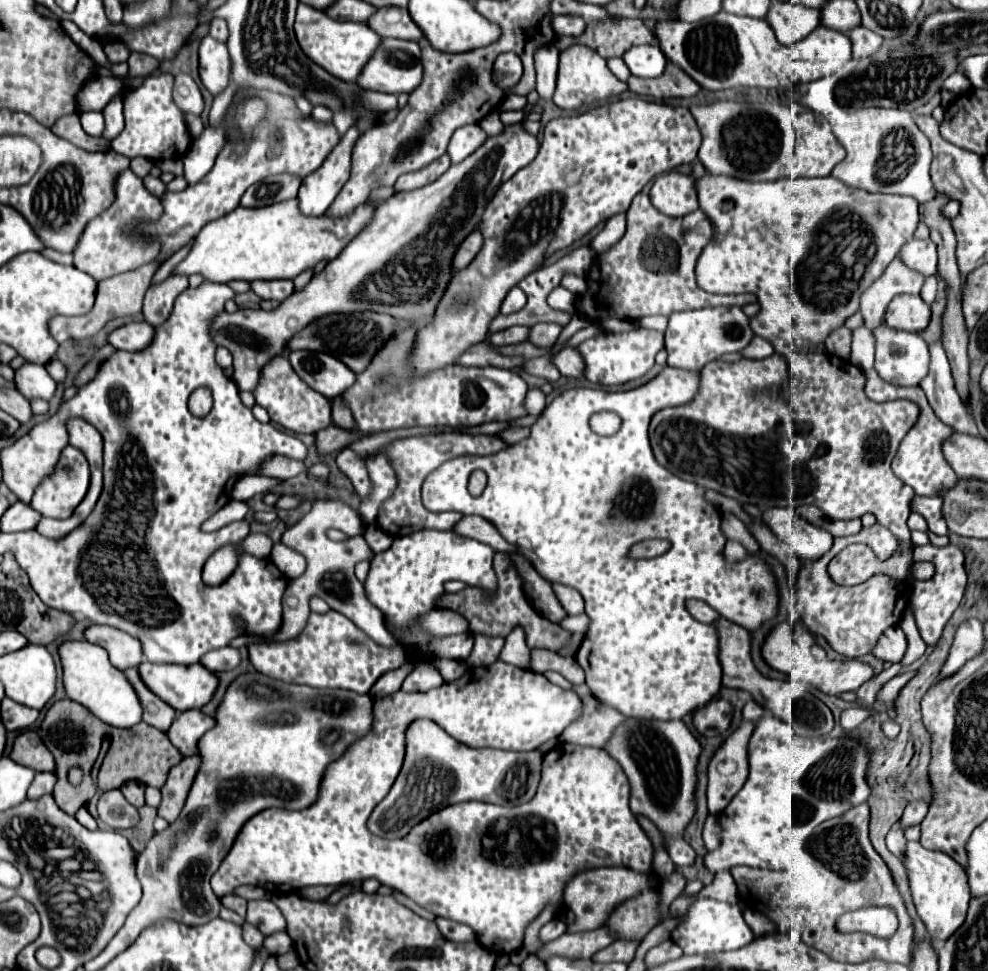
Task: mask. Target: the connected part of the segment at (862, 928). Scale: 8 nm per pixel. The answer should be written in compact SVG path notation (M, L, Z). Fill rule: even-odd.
M863 907L841 915L835 927L841 933L864 932L888 939L898 928L898 922L893 919L897 919L897 915L889 907Z

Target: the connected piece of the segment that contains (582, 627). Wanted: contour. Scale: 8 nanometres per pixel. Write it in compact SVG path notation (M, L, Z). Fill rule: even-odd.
M577 615L577 617L565 617L563 621L559 621L559 625L567 631L579 631L579 633L585 633L587 631L587 623L589 623L589 617L587 615Z

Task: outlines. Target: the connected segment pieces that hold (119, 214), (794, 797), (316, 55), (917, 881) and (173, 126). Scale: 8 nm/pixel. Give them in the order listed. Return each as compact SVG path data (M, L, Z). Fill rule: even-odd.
M131 169L121 171L115 179L113 205L87 223L87 227L83 229L83 233L77 241L77 247L73 249L73 265L79 271L85 271L87 275L91 275L95 281L103 281L103 279L109 279L109 277L125 273L125 271L133 271L133 269L153 261L159 253L159 245L151 243L151 241L143 241L143 239L129 241L123 237L123 227L129 227L129 223L133 225L135 221L157 219L157 215L161 215L161 213L163 213L161 201L145 189L143 181Z
M767 711L749 741L749 777L719 815L721 847L705 855L705 867L713 875L735 865L785 871L793 851L819 823L867 801L865 767L867 751L849 735L825 741L797 737L785 721Z
M299 3L297 7L297 19L295 19L295 35L309 59L313 59L317 65L327 69L331 75L337 75L345 81L355 81L365 63L373 57L377 51L377 45L381 45L383 37L377 35L367 23L353 23L353 21L337 21L331 19L325 11L317 11L315 7L307 7L305 3Z
M919 841L907 843L907 855L905 855L905 867L909 873L909 885L913 893L913 903L917 907L917 915L927 927L929 937L941 945L945 943L965 921L967 905L969 905L969 883L965 869L953 861L943 851L929 851Z
M155 73L143 79L137 89L127 89L123 93L123 111L125 111L125 129L111 141L111 147L133 159L145 157L151 161L183 157L191 145L191 133L185 123L183 111L173 101L173 75Z

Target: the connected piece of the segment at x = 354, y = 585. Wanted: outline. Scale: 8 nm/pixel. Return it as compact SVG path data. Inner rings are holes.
M315 501L313 503L313 507L311 507L311 511L307 513L307 515L303 515L295 525L291 525L291 527L287 527L285 529L285 533L283 533L283 545L287 545L287 547L291 547L291 549L295 549L295 551L299 551L305 559L307 559L307 569L305 569L305 573L301 575L301 577L297 577L297 579L291 579L289 581L289 585L287 585L287 591L285 591L285 599L283 599L283 627L281 627L281 631L277 631L277 633L273 633L273 635L270 635L269 638L272 640L277 641L289 641L289 639L293 639L293 637L297 637L297 633L299 631L303 631L304 627L306 626L307 620L309 619L309 613L311 613L311 609L309 609L309 599L311 597L321 597L321 599L325 599L327 603L329 603L329 607L333 609L333 611L339 611L339 613L343 613L347 619L351 619L361 631L365 631L375 643L379 643L379 645L385 645L385 647L389 647L389 649L393 649L393 643L397 643L397 639L387 631L387 625L385 625L385 621L383 621L383 615L381 615L381 611L375 607L375 605L371 605L367 599L365 599L365 591L363 591L363 585L361 585L361 581L355 577L355 573L353 573L353 567L355 567L355 563L357 561L363 561L363 559L371 559L371 549L369 549L369 545L365 543L365 539L363 537L351 537L349 541L331 541L329 537L327 537L327 529L337 529L341 530L343 533L345 533L347 536L357 536L357 535L364 535L366 528L362 527L362 523L360 523L359 515L357 515L357 511L353 509L353 507L349 507L347 503L343 503L343 501Z

